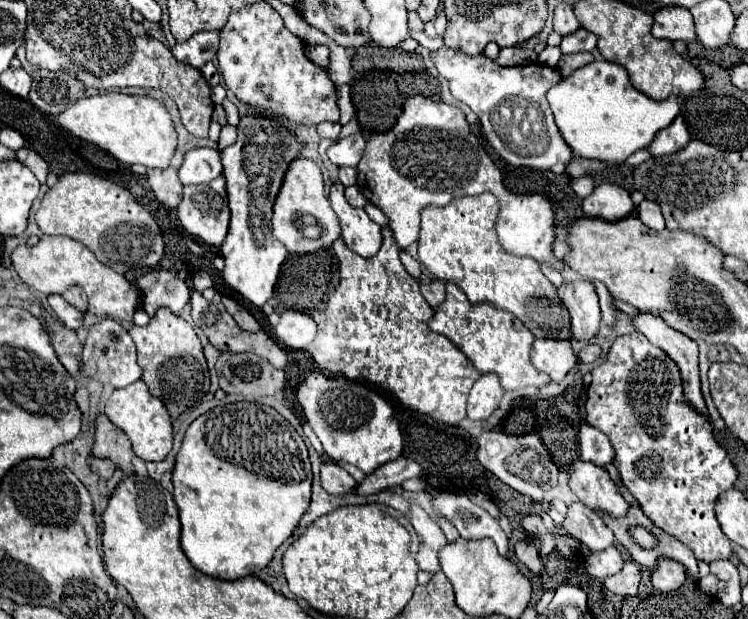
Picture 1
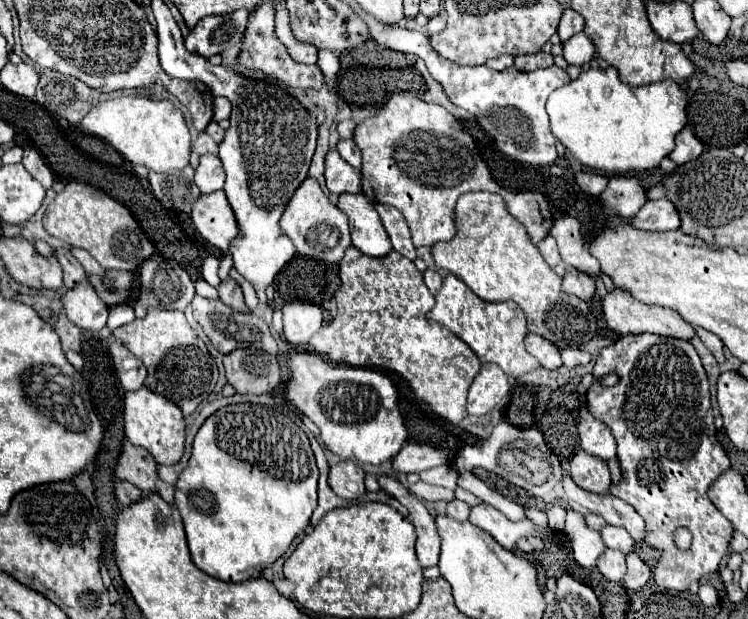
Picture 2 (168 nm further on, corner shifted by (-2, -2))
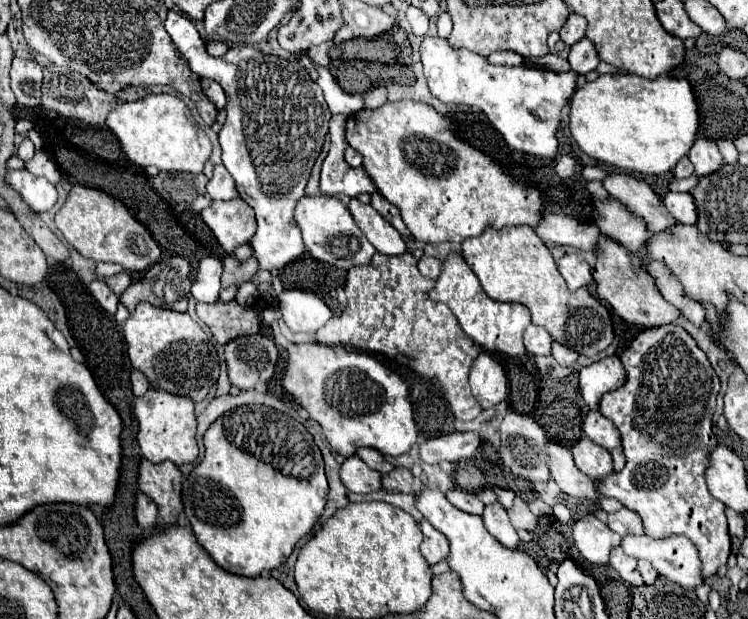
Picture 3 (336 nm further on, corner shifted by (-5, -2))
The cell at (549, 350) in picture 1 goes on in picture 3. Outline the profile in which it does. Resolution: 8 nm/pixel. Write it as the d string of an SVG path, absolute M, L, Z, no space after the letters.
M530 325L524 333L524 345L532 355L550 355L552 351L552 337L546 329Z

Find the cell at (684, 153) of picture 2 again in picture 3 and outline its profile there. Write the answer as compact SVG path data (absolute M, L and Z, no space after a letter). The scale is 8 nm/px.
M696 139L688 151L688 159L692 161L696 175L714 173L714 169L720 169L720 165L724 163L716 143L708 139Z

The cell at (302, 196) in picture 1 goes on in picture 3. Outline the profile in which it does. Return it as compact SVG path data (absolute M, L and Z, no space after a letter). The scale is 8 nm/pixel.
M304 195L294 209L294 221L302 231L302 239L304 239L308 253L314 259L330 263L338 269L364 265L376 253L374 247L366 241L366 237L358 229L358 225L354 223L348 207L334 197L326 197L326 195L308 197L308 195Z

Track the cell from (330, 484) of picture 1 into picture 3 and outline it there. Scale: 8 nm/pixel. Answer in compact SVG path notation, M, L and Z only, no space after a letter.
M358 455L348 457L340 467L340 479L346 489L352 493L372 493L378 491L380 485L380 473L372 471Z

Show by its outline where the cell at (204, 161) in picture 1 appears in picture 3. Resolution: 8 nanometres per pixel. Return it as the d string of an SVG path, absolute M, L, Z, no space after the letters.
M214 165L212 179L208 181L206 189L208 189L208 195L212 199L234 199L234 197L238 197L236 189L234 189L234 181L232 181L232 177L224 165Z

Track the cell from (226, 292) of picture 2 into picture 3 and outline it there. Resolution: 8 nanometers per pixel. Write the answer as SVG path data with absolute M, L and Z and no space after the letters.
M226 257L224 259L224 273L222 273L222 287L240 287L246 281L250 281L258 271L258 261L254 261L254 257L250 257L248 261L238 261L236 257Z

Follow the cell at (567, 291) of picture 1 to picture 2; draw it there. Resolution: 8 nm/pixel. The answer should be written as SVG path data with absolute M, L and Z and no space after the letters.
M569 269L565 275L563 275L563 283L561 283L561 289L569 295L577 295L581 297L583 301L589 301L595 293L595 283L593 279L579 271L579 269Z

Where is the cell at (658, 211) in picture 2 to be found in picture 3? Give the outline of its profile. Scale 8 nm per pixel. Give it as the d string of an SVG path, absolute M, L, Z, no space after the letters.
M668 193L664 197L664 205L668 213L676 219L680 225L694 225L696 213L694 213L694 201L690 201L690 193Z

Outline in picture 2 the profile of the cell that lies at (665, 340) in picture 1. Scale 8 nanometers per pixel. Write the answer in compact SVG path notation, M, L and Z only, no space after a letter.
M615 287L613 291L609 291L603 301L601 301L607 325L617 331L619 335L631 335L631 333L657 333L657 335L673 335L673 337L681 337L691 341L691 337L695 337L695 331L691 325L687 325L687 321L681 321L677 317L677 313L673 309L663 309L659 305L643 305L641 301L635 301L635 297L631 297L629 293L623 293L623 289Z

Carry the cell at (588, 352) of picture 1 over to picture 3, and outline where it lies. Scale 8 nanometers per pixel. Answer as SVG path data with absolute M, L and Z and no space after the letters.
M552 343L552 357L562 365L562 367L572 367L578 361L578 353L560 345L560 343Z

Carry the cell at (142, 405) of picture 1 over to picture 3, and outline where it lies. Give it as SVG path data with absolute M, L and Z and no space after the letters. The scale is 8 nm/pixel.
M148 389L146 395L136 397L134 401L134 415L138 419L138 445L142 455L152 461L172 461L174 465L192 463L198 457L196 445L196 417L194 417L194 403L188 397L178 397L166 391Z

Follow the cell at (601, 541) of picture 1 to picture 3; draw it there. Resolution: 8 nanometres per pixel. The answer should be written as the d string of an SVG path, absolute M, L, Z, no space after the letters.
M624 535L622 537L622 549L634 557L634 559L646 559L654 565L654 569L668 577L670 581L684 585L684 587L698 587L702 585L702 575L700 575L700 559L694 543L688 537L674 535L668 539L650 539L646 535Z

